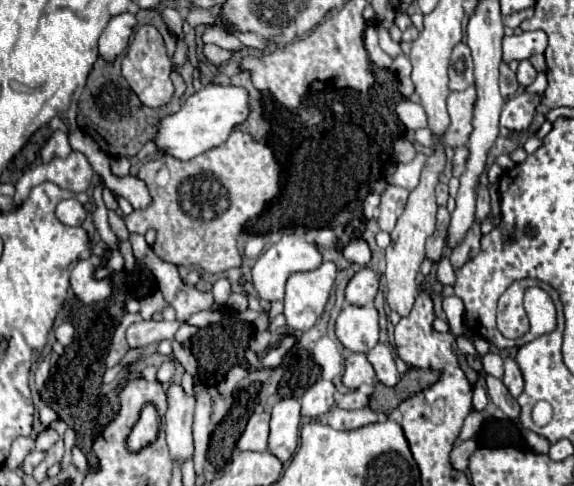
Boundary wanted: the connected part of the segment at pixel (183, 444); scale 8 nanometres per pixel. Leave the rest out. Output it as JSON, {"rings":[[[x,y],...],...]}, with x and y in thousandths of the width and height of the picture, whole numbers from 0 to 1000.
{"rings":[[[296,788],[289,817],[293,817],[293,846],[286,870],[296,936],[310,949],[324,949],[338,936],[334,862],[341,821],[334,813],[324,813],[314,788]]]}

